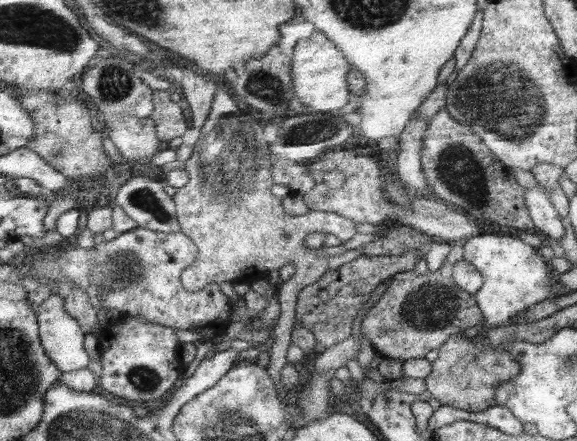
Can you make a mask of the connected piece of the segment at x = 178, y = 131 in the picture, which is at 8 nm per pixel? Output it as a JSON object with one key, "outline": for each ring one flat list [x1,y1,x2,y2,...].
{"outline":[[160,89,153,92,154,114,152,120,156,122,159,138,164,142,184,136,190,128,184,110,180,104,170,98,171,89]]}

